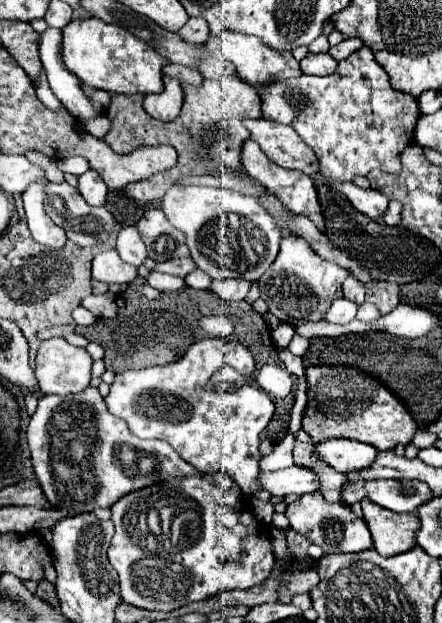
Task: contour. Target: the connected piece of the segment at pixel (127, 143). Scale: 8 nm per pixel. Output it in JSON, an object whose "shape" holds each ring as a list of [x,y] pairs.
{"shape":[[[229,75],[229,77],[221,77],[221,79],[205,79],[201,87],[183,85],[183,93],[185,93],[185,99],[183,99],[183,107],[181,107],[179,117],[173,121],[167,121],[167,123],[153,119],[145,113],[141,93],[137,93],[137,95],[113,95],[111,105],[105,111],[105,115],[111,119],[111,131],[105,135],[105,143],[115,153],[123,155],[123,153],[129,153],[129,151],[143,147],[143,145],[173,145],[179,153],[177,165],[173,169],[163,171],[163,173],[155,173],[153,177],[143,179],[143,181],[135,181],[123,189],[135,201],[161,199],[165,195],[165,191],[175,183],[175,179],[179,179],[183,175],[209,175],[209,173],[215,173],[219,169],[219,165],[225,165],[233,171],[241,169],[243,143],[249,139],[249,131],[245,129],[243,119],[259,119],[261,117],[261,99],[259,99],[257,91],[247,81],[239,79],[239,75]]]}

